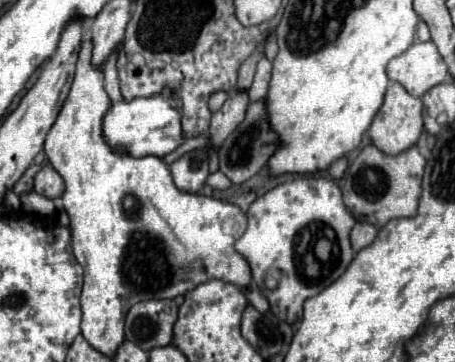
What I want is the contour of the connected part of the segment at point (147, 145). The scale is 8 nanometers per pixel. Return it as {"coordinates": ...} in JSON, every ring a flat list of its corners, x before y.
{"coordinates":[[163,89,157,97,137,97,133,101,115,103,107,115,103,117,103,139,105,143,117,151,127,153,131,157,165,157,175,151,185,139,181,135,181,113,169,105,169,89]]}

